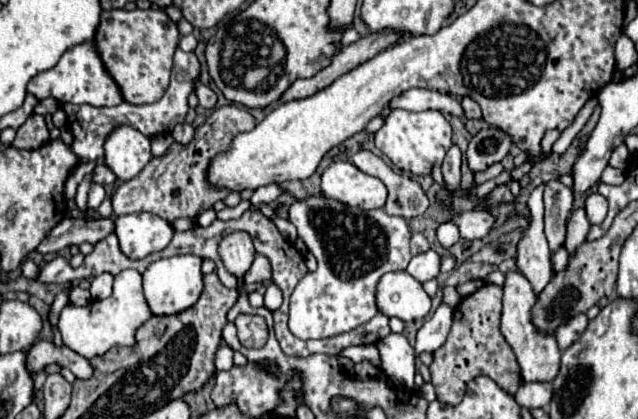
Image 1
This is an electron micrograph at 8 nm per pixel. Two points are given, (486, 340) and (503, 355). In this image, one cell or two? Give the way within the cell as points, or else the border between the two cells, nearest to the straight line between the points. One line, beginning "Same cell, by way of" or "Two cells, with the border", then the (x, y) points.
Same cell, by way of (496, 348)

